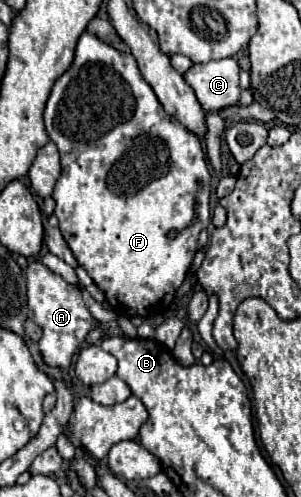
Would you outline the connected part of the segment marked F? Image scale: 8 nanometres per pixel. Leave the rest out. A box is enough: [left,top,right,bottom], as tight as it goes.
[45,32,211,318]

